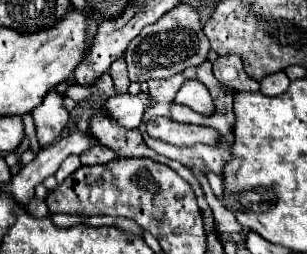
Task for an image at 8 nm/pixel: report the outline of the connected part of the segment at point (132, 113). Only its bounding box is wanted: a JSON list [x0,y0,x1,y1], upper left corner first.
[106,92,152,128]

